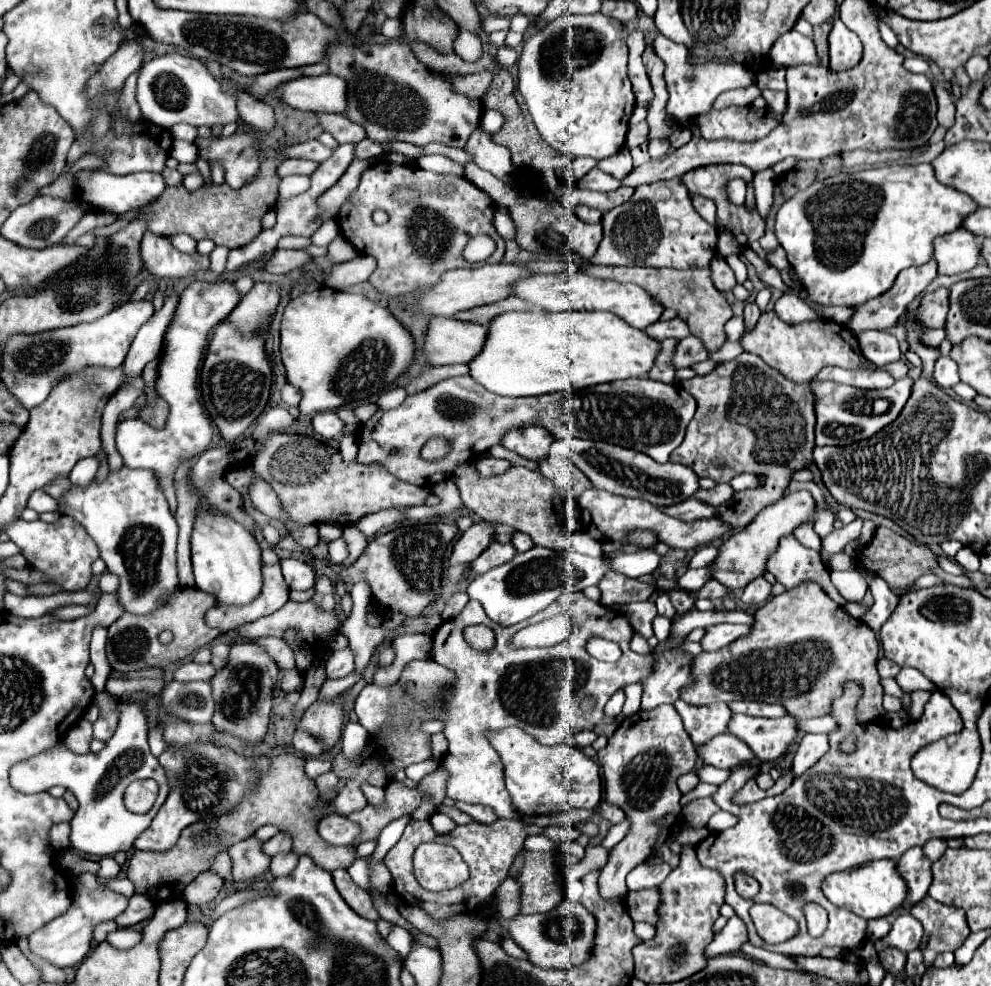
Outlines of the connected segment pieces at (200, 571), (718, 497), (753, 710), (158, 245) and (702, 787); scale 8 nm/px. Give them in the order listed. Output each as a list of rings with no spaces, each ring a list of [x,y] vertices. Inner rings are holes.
[[[201,508],[191,534],[191,560],[195,584],[225,604],[249,604],[261,592],[261,548],[243,524],[221,512]]]
[[[717,484],[715,488],[711,488],[711,490],[703,490],[703,488],[699,488],[695,494],[693,494],[693,498],[695,500],[703,500],[703,502],[707,502],[709,506],[721,506],[723,502],[727,502],[731,496],[733,496],[735,492],[733,492],[733,488],[729,486],[729,484]]]
[[[731,702],[729,708],[733,712],[739,714],[747,714],[747,716],[763,716],[763,718],[781,718],[782,716],[789,715],[789,712],[781,706],[781,704],[765,704],[765,702]]]
[[[147,230],[141,242],[141,258],[145,262],[145,270],[163,280],[179,280],[187,276],[197,276],[209,270],[207,256],[183,254],[179,252],[167,236],[157,236]]]
[[[697,784],[691,792],[687,792],[687,794],[683,794],[683,798],[681,798],[681,806],[685,806],[689,800],[695,800],[695,798],[705,798],[705,796],[711,796],[713,792],[715,792],[717,788],[713,786],[713,784]]]

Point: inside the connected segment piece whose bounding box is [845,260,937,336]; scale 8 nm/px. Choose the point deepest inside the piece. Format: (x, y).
(882, 313)

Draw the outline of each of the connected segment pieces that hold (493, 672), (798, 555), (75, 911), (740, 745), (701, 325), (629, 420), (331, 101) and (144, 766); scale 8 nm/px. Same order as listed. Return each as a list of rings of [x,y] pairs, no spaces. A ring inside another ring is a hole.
[[[567,592],[559,596],[549,608],[539,612],[537,616],[523,620],[515,626],[501,626],[487,618],[483,606],[475,600],[469,600],[467,606],[455,618],[443,622],[433,634],[433,660],[455,670],[455,682],[443,688],[443,694],[437,698],[439,712],[437,720],[445,724],[443,734],[449,742],[447,756],[443,756],[441,766],[449,774],[447,780],[447,796],[453,800],[469,802],[469,804],[485,804],[491,806],[499,818],[519,818],[519,814],[511,806],[511,798],[507,794],[503,782],[503,764],[493,746],[485,740],[487,730],[501,730],[507,726],[517,726],[531,734],[541,744],[563,744],[577,732],[589,730],[597,736],[611,736],[623,715],[605,718],[605,704],[613,696],[615,690],[631,684],[643,682],[643,696],[640,708],[651,710],[659,704],[673,704],[679,698],[679,690],[685,684],[691,684],[691,656],[681,656],[677,652],[665,652],[659,660],[659,666],[653,670],[653,658],[639,656],[629,650],[629,642],[633,638],[633,626],[627,614],[621,614],[613,608],[593,606],[583,594]],[[563,610],[575,610],[579,616],[573,624],[569,636],[551,648],[513,648],[511,638],[521,628],[539,622],[541,618],[555,616]],[[471,624],[485,624],[495,632],[497,644],[491,652],[483,654],[471,650],[463,640],[463,630]],[[587,636],[601,636],[605,640],[613,640],[621,646],[623,656],[615,664],[599,662],[585,652]],[[593,694],[597,696],[597,710],[589,718],[577,716],[577,702]]]
[[[793,536],[781,538],[777,550],[767,558],[767,570],[787,590],[799,586],[805,580],[811,580],[817,582],[839,606],[847,604],[847,600],[831,584],[829,570],[821,564],[819,552],[801,546]]]
[[[89,872],[81,874],[79,876],[79,886],[75,888],[73,904],[69,906],[69,910],[63,916],[49,922],[47,926],[39,928],[35,934],[31,934],[29,952],[33,956],[39,956],[39,958],[43,958],[43,960],[47,960],[47,962],[51,962],[53,966],[59,966],[59,968],[77,966],[89,952],[93,928],[103,920],[117,918],[127,908],[129,900],[123,894],[111,892],[111,890],[107,890],[100,885],[94,890],[94,883],[97,882],[97,879],[89,878],[89,880],[86,880],[86,877],[94,877],[94,875]]]
[[[719,734],[705,742],[703,746],[697,746],[697,756],[715,768],[725,768],[731,770],[741,764],[753,762],[753,752],[745,742],[735,738],[733,734]]]
[[[591,262],[577,264],[579,272],[585,272],[595,278],[615,280],[615,282],[633,282],[643,286],[651,298],[659,298],[663,308],[673,308],[679,318],[683,318],[693,336],[703,340],[707,352],[715,352],[725,342],[723,326],[733,318],[733,310],[727,304],[725,296],[711,282],[711,266],[691,268],[691,270],[673,270],[673,268],[641,268],[641,266],[593,266]]]
[[[471,376],[447,378],[431,388],[407,396],[407,400],[385,412],[377,412],[371,420],[369,440],[365,440],[365,424],[359,432],[359,462],[383,462],[385,468],[399,480],[427,486],[447,480],[455,466],[471,462],[493,446],[499,446],[503,436],[523,426],[545,426],[553,438],[583,438],[619,444],[649,454],[657,462],[667,462],[671,452],[683,442],[685,428],[695,414],[695,400],[685,390],[655,382],[651,378],[627,378],[627,382],[607,382],[577,392],[555,392],[531,398],[503,398],[487,392],[473,382]],[[431,436],[451,440],[453,452],[441,464],[429,464],[419,456],[421,446]],[[397,448],[395,456],[389,450]]]
[[[335,74],[303,76],[285,82],[277,88],[279,98],[295,110],[313,112],[343,112],[345,110],[345,80]]]
[[[119,704],[119,726],[111,740],[99,754],[75,754],[65,748],[63,742],[53,746],[35,758],[17,762],[11,768],[11,786],[25,794],[47,791],[54,786],[63,786],[79,798],[79,810],[71,820],[69,842],[71,848],[89,856],[111,856],[119,850],[129,850],[143,830],[151,824],[157,810],[163,806],[169,794],[169,782],[163,766],[149,752],[147,744],[147,718],[139,704]],[[143,778],[153,778],[159,784],[159,796],[155,806],[147,814],[133,814],[123,806],[125,788]]]

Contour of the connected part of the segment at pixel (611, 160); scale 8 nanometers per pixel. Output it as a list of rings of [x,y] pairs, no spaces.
[[[623,148],[623,150],[619,150],[615,156],[609,156],[609,158],[605,158],[605,160],[599,160],[597,166],[599,166],[603,172],[615,176],[617,180],[623,180],[623,178],[627,176],[627,172],[633,168],[633,162],[631,162],[629,150]]]

